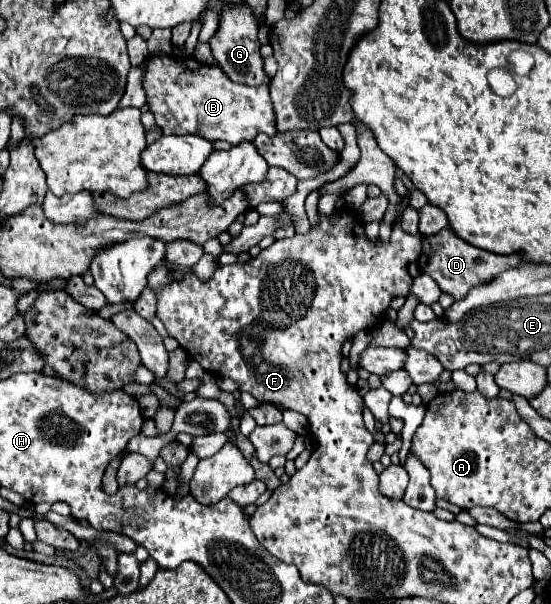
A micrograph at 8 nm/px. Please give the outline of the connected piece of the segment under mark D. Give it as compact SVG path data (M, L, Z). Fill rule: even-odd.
M444 228L434 236L424 236L422 238L422 254L418 258L420 270L424 274L432 276L436 280L436 284L440 286L440 290L450 294L454 300L464 298L472 286L478 286L480 282L490 282L500 272L516 268L520 262L524 262L524 260L518 254L498 256L498 254L490 254L486 250L474 248L472 244L458 238L450 228Z

